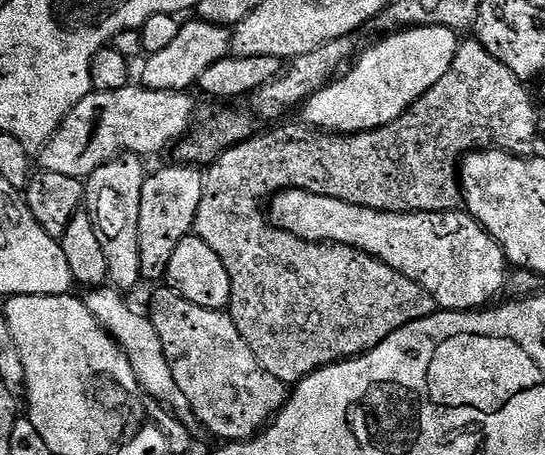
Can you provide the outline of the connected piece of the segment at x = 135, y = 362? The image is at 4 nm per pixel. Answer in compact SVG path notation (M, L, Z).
M112 285L94 287L86 295L89 295L84 296L83 299L86 309L97 318L97 324L123 349L127 361L131 361L131 369L135 369L135 377L144 394L152 402L154 399L155 402L161 403L157 405L162 408L171 408L184 427L196 428L197 418L193 416L192 409L187 405L187 397L179 393L179 385L175 385L175 377L171 377L171 365L167 361L167 353L163 353L163 341L159 341L159 333L155 333L155 325L148 314L141 312L140 315L125 300L128 298Z

